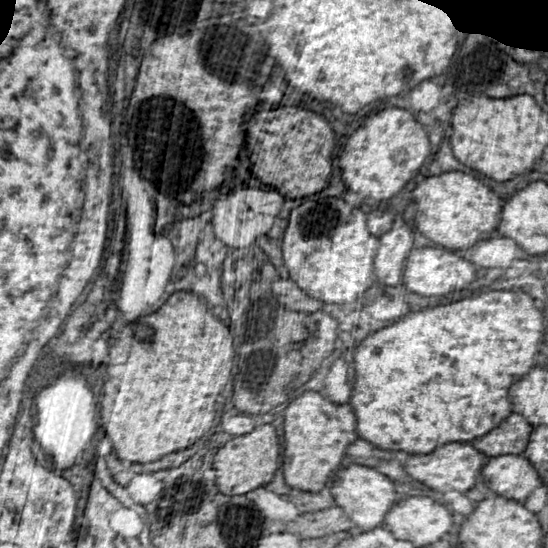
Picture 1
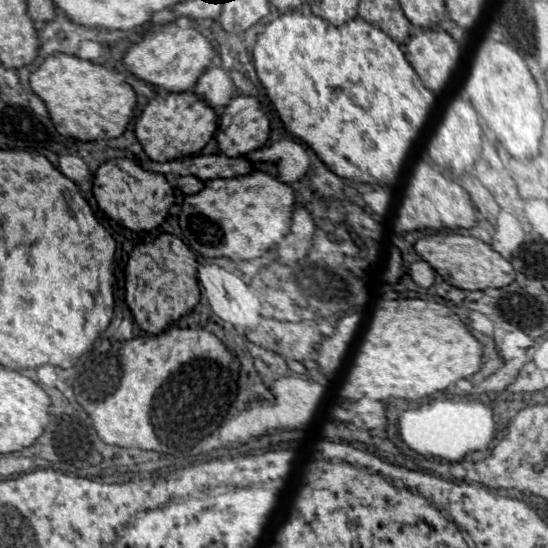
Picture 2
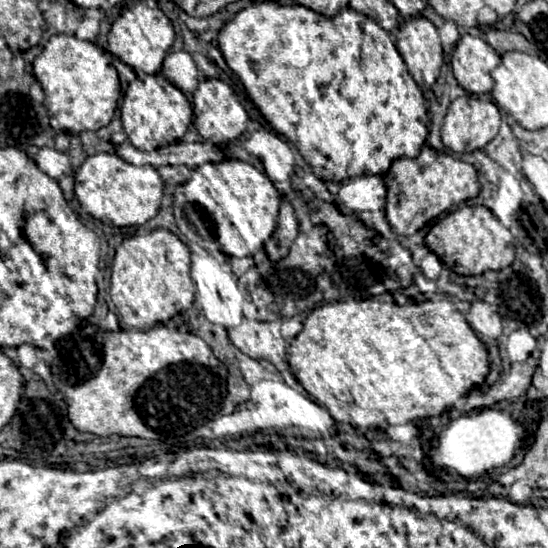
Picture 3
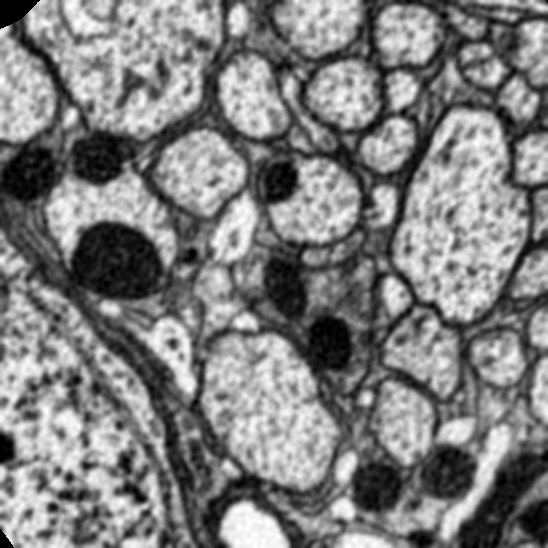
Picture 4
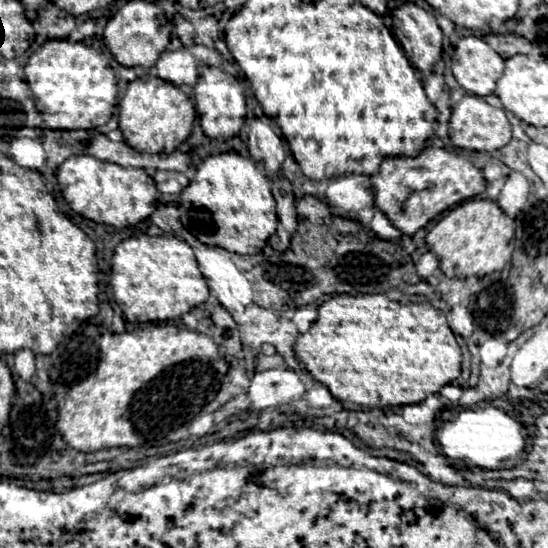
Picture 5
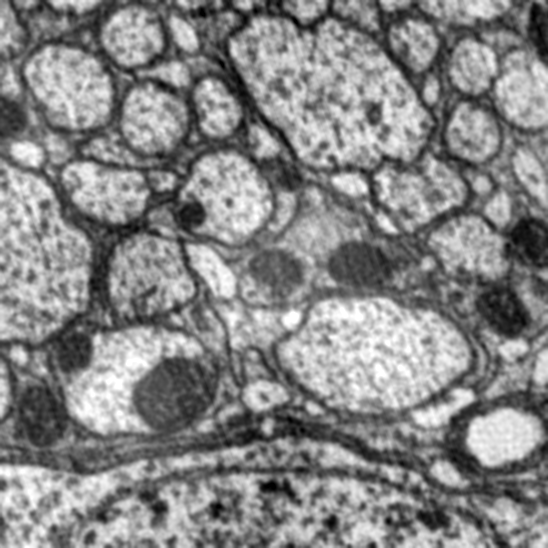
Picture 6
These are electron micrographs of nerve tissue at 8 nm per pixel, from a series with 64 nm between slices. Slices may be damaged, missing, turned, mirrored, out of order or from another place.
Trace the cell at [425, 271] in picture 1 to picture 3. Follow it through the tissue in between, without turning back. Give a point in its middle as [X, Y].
[219, 115]

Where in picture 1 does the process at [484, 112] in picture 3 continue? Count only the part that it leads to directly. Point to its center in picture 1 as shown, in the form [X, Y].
[362, 493]

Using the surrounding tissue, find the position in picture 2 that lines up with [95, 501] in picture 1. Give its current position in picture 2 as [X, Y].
[528, 386]

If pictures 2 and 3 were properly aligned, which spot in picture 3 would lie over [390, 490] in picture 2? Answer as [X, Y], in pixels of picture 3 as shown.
[422, 528]

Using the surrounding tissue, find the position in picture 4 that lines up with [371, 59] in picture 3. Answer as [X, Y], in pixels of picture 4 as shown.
[498, 240]

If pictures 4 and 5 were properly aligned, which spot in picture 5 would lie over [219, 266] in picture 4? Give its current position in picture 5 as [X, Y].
[249, 315]

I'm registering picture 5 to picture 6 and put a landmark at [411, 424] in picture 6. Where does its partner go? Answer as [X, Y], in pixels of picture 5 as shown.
[406, 417]

